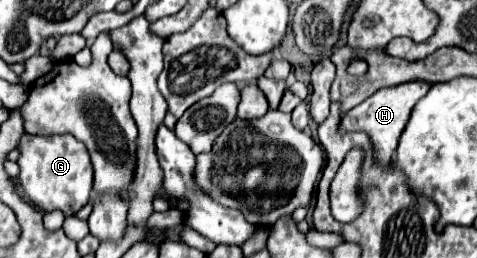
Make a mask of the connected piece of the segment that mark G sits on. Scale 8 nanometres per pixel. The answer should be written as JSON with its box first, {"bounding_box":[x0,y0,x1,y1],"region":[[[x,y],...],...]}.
{"bounding_box":[18,134,92,216],"region":[[[26,134],[18,140],[18,184],[26,198],[42,212],[60,210],[64,216],[74,216],[84,204],[90,202],[92,192],[92,162],[88,150],[72,134],[60,136],[34,136]]]}

